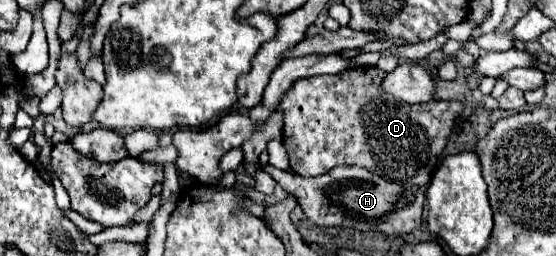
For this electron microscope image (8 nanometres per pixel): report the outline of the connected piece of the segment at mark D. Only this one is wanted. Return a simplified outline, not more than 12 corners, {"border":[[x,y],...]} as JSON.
{"border":[[379,68],[297,80],[289,170],[425,186],[461,102],[411,106]]}

